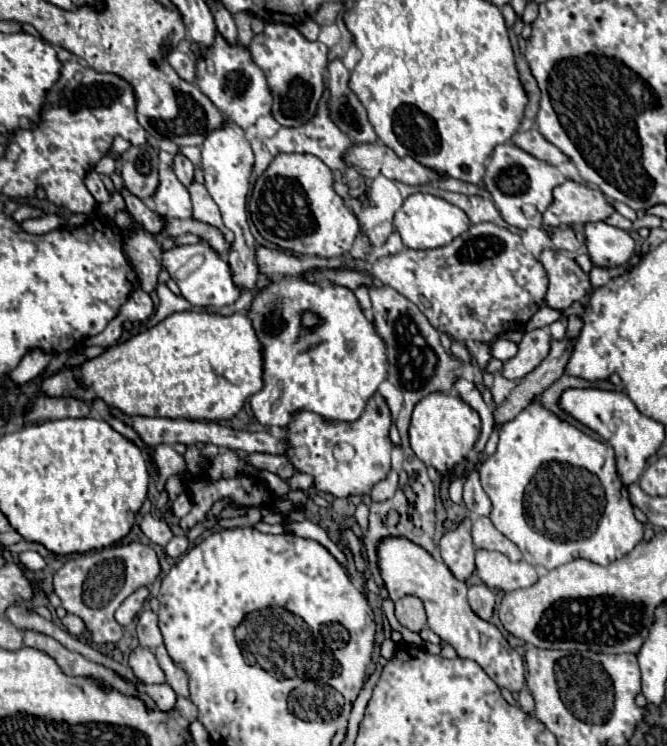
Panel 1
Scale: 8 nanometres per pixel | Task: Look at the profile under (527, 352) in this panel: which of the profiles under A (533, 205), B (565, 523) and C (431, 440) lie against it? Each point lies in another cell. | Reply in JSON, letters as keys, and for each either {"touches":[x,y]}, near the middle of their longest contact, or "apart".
{"A":"apart","B":"apart","C":"apart"}

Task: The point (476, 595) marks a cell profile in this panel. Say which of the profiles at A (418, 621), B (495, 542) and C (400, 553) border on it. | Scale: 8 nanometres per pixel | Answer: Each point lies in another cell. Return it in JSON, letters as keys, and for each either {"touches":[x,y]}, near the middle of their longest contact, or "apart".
{"A":"apart","B":"apart","C":{"touches":[472,609]}}

